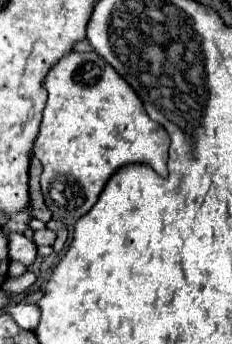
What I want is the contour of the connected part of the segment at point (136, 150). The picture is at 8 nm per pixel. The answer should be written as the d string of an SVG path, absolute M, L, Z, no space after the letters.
M69 53L45 79L47 105L33 155L41 161L45 205L57 219L79 219L99 199L105 183L125 165L151 165L167 177L169 135L143 109L137 93L99 57L99 53Z

